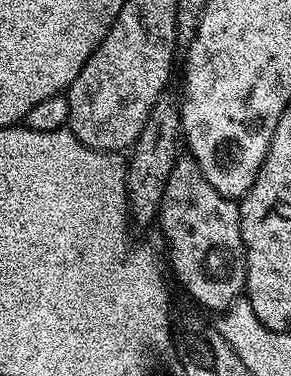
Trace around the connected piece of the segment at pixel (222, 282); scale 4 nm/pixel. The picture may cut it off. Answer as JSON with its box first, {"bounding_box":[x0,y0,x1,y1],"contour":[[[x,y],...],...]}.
{"bounding_box":[157,158,246,314],"contour":[[[180,158],[174,163],[172,174],[166,183],[162,205],[158,208],[157,227],[162,227],[162,236],[171,248],[168,268],[182,288],[199,304],[197,307],[211,308],[214,314],[221,314],[243,295],[246,283],[246,248],[240,234],[240,210],[238,200],[229,200],[204,178],[200,166],[192,158]]]}

